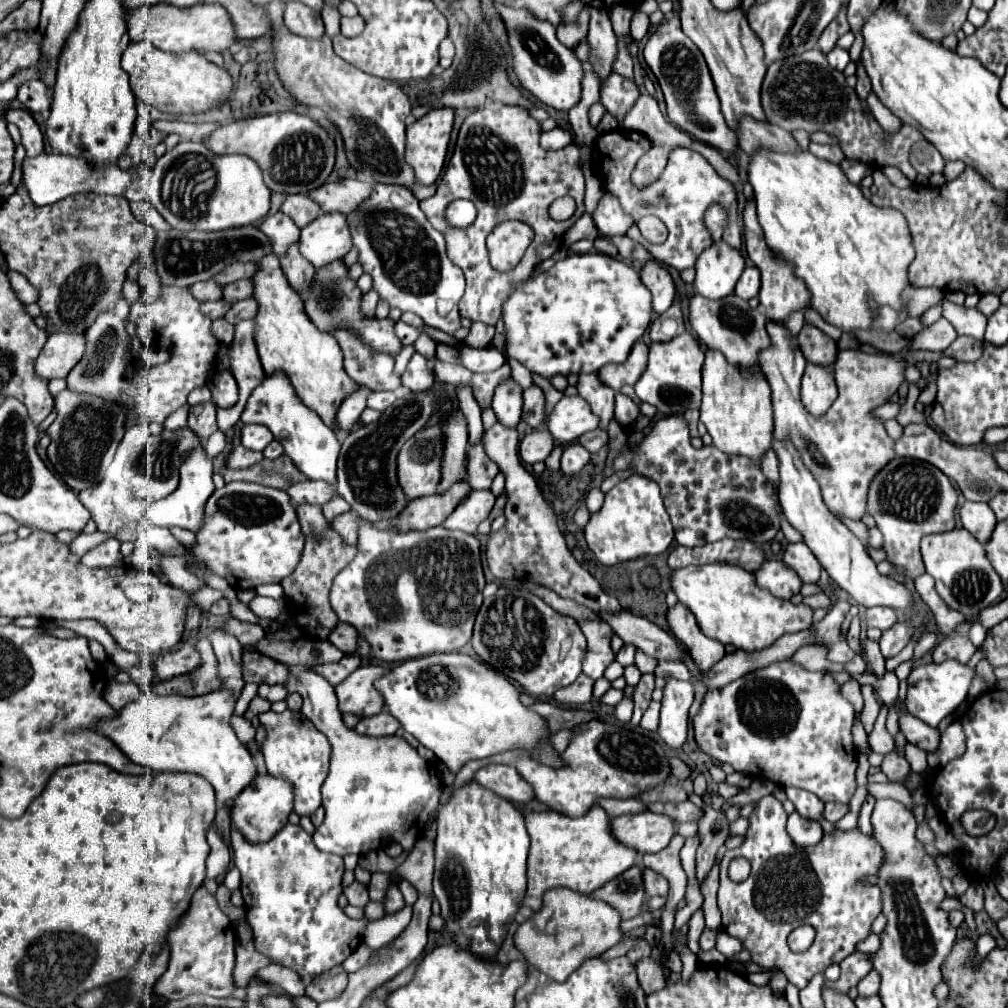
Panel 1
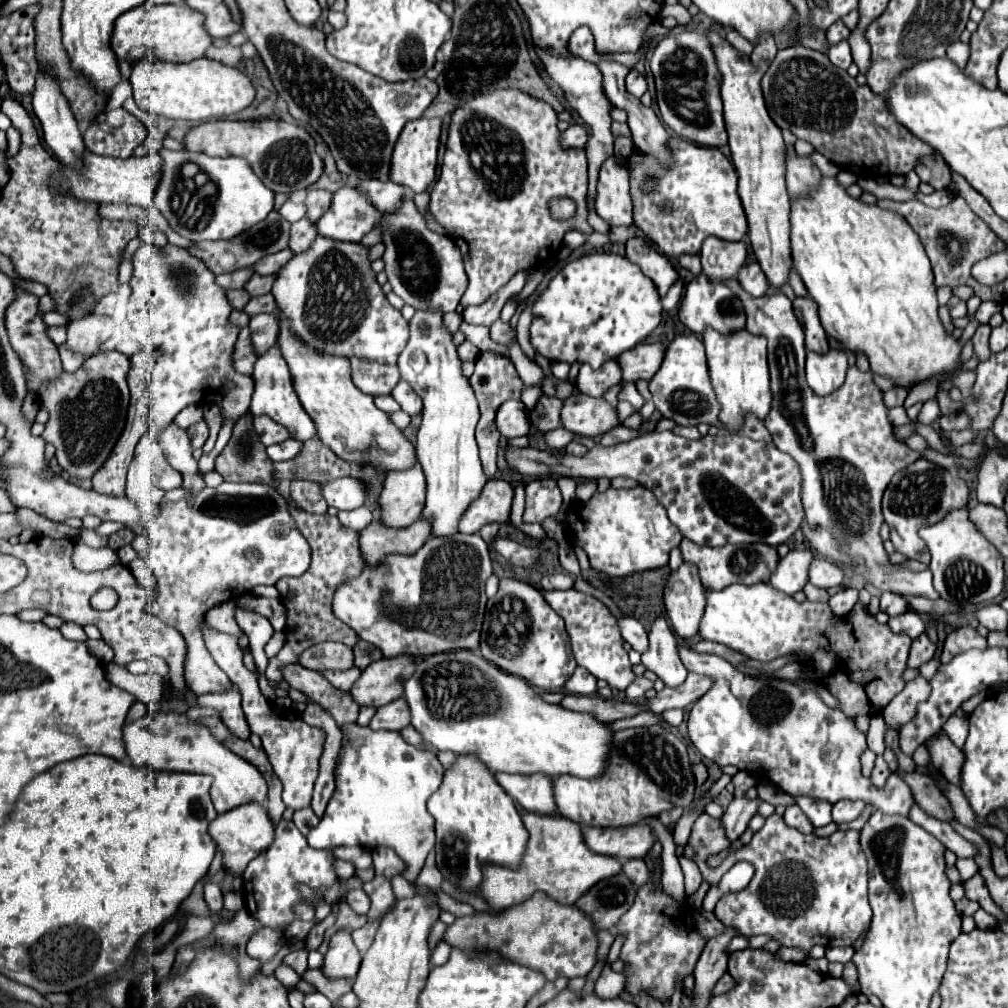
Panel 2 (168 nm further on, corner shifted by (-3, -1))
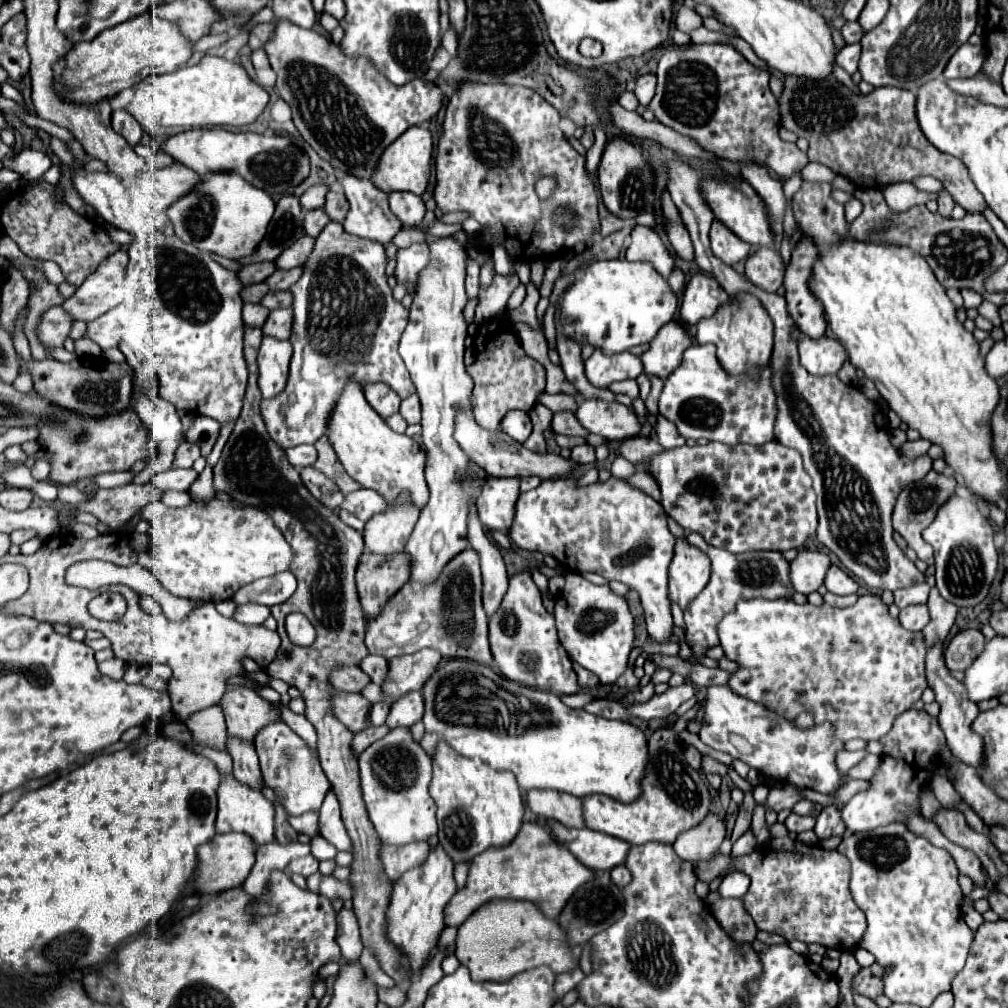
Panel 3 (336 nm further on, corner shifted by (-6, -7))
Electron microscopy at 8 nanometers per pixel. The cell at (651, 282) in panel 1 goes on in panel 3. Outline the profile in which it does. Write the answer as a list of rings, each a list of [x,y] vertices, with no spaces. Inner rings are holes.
[[[634,226],[632,228],[632,244],[626,250],[626,260],[648,260],[654,268],[668,278],[674,268],[674,258],[666,244],[660,240],[658,232],[648,226]]]

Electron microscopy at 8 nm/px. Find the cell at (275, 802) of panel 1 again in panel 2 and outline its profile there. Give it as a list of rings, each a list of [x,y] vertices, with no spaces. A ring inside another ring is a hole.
[[[249,802],[243,806],[237,806],[235,810],[229,810],[225,814],[219,814],[211,826],[209,826],[209,834],[213,836],[213,840],[217,842],[217,848],[223,852],[223,864],[231,874],[241,874],[241,870],[255,858],[259,856],[263,850],[267,850],[267,846],[273,842],[273,834],[275,834],[275,824],[269,818],[267,806],[259,806],[259,802]]]

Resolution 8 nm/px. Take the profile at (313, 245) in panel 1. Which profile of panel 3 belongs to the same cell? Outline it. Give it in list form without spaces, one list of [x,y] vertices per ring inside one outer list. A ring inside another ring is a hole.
[[[338,174],[338,184],[342,186],[342,190],[344,190],[344,194],[350,202],[348,216],[342,222],[342,226],[348,234],[354,234],[354,236],[360,236],[360,238],[370,238],[370,240],[376,240],[380,244],[388,244],[400,232],[400,228],[404,224],[390,212],[386,192],[378,190],[370,180],[358,180],[356,176]]]

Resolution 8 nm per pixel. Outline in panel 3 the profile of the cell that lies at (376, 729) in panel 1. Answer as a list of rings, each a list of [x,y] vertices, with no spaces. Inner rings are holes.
[[[408,692],[406,696],[398,698],[390,706],[390,714],[388,714],[386,724],[390,728],[396,728],[396,726],[412,726],[414,722],[422,720],[422,712],[424,712],[422,692]]]

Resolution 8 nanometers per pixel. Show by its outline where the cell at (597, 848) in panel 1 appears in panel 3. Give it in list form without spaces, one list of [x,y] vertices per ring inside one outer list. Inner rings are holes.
[[[530,822],[522,824],[518,836],[506,848],[492,848],[490,852],[482,852],[482,856],[474,856],[466,886],[450,898],[450,904],[446,904],[446,926],[460,926],[476,908],[494,898],[528,900],[546,918],[556,918],[566,900],[592,876],[594,872],[582,866],[566,848],[558,846],[544,826]]]

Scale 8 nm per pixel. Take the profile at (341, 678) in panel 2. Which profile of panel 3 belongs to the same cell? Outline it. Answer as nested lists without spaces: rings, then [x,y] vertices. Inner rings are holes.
[[[370,684],[366,690],[362,690],[362,696],[364,696],[366,700],[370,700],[372,704],[376,704],[376,702],[386,702],[386,694],[384,694],[382,688],[376,686],[376,684]]]

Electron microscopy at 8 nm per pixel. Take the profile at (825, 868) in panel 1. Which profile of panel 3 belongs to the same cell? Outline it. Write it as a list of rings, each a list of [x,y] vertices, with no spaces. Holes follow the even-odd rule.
[[[770,838],[764,842],[764,846],[758,846],[752,854],[734,860],[730,860],[730,856],[722,856],[720,852],[716,852],[716,856],[710,862],[698,862],[696,870],[698,878],[704,882],[712,882],[716,876],[725,876],[734,870],[746,872],[752,878],[750,890],[744,896],[744,906],[748,914],[752,916],[758,930],[782,934],[786,940],[802,940],[806,944],[822,944],[826,948],[850,950],[852,946],[854,948],[858,946],[858,940],[866,930],[866,916],[854,904],[848,888],[850,862],[836,850],[824,850],[822,846],[802,844],[792,838]]]

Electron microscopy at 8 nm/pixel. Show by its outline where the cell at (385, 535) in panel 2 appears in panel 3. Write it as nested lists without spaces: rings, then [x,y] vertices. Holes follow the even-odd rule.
[[[364,552],[358,564],[358,600],[364,616],[378,616],[382,604],[410,580],[410,564],[402,554],[376,556]]]

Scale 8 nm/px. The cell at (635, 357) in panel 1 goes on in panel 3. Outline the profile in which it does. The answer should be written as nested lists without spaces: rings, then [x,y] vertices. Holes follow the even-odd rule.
[[[670,320],[658,332],[658,336],[650,342],[650,348],[640,356],[646,374],[654,374],[658,378],[668,378],[674,368],[682,362],[682,354],[690,348],[694,340],[690,338],[688,330],[680,324]]]

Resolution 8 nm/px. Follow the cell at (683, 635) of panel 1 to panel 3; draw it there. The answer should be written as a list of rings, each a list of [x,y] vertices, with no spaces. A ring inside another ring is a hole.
[[[676,538],[674,558],[668,568],[670,600],[686,608],[694,600],[710,578],[710,558],[694,548],[686,538]]]

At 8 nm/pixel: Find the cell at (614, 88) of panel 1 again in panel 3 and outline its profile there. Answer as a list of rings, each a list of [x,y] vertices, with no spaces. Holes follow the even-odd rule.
[[[644,74],[636,80],[636,98],[640,100],[642,106],[648,106],[652,96],[654,96],[654,90],[656,90],[656,76],[654,74]]]

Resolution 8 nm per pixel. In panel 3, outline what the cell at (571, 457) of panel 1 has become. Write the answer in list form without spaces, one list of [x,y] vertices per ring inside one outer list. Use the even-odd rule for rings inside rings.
[[[580,444],[572,448],[572,460],[578,464],[594,464],[596,456],[594,456],[594,446],[590,444]]]

